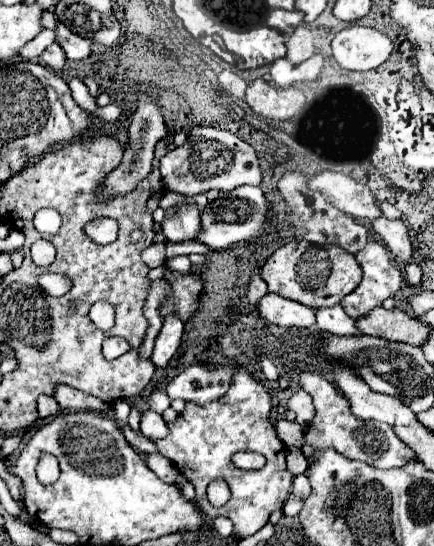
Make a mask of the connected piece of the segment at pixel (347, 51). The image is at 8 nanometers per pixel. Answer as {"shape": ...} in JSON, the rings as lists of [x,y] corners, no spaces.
{"shape":[[[349,26],[333,38],[333,56],[345,70],[373,70],[383,64],[391,52],[391,40],[367,26]]]}

